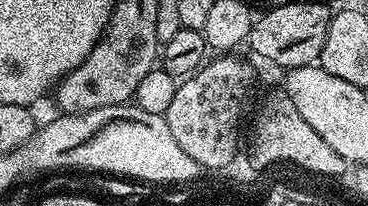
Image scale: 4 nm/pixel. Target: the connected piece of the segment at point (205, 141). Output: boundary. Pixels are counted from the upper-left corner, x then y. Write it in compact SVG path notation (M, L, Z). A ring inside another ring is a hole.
M234 53L219 54L203 63L193 75L185 76L165 113L166 124L180 129L184 153L205 169L231 166L240 151L238 130L242 127L242 114L254 87L254 67L248 60L236 56Z

